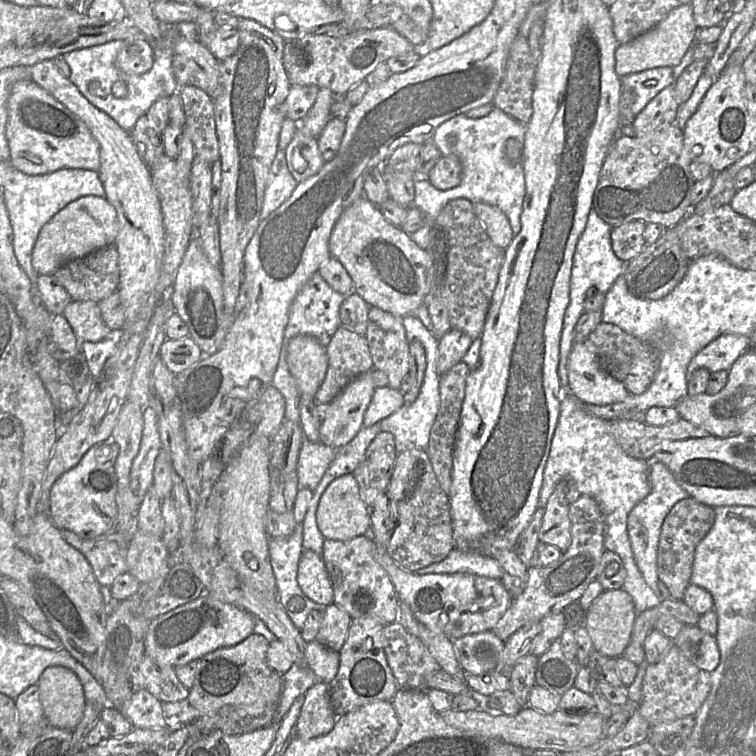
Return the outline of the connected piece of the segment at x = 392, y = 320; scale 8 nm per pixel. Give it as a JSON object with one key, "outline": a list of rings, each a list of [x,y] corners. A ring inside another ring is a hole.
{"outline":[[[376,306],[370,307],[365,337],[373,369],[383,371],[388,376],[388,386],[401,390],[401,382],[409,374],[410,360],[403,318]]]}

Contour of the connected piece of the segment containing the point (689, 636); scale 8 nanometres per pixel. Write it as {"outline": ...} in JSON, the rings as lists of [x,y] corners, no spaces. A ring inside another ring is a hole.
{"outline":[[[685,624],[674,643],[695,666],[710,673],[720,661],[716,636],[703,631],[698,625]]]}

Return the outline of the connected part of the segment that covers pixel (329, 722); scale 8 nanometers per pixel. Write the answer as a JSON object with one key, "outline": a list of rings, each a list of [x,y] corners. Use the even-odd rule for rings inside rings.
{"outline":[[[317,682],[305,693],[300,716],[295,725],[295,736],[308,740],[328,734],[335,725],[329,685]]]}

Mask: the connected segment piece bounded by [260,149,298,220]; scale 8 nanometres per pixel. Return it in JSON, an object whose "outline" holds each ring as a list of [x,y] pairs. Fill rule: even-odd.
{"outline":[[[278,149],[270,167],[260,219],[267,218],[288,200],[297,185],[287,166],[286,150]]]}

